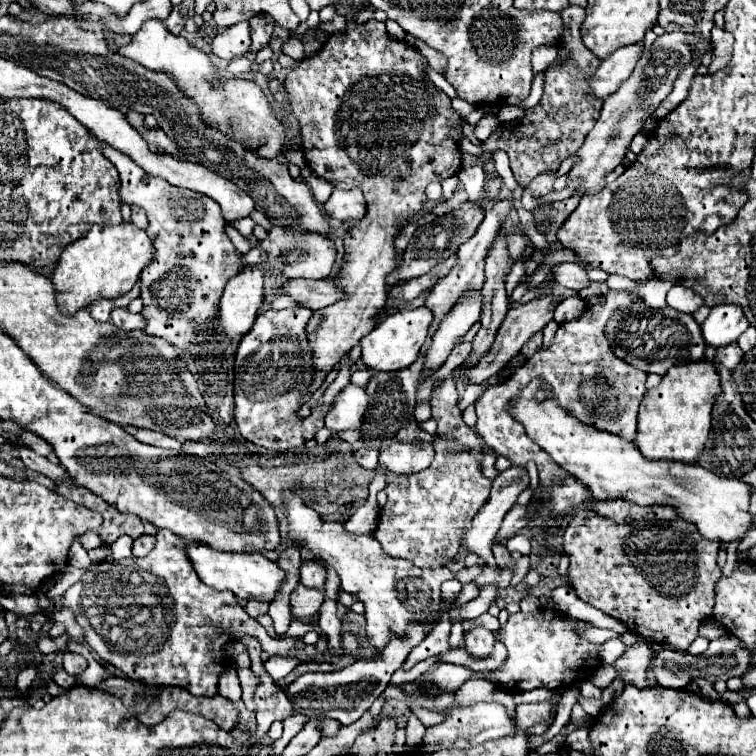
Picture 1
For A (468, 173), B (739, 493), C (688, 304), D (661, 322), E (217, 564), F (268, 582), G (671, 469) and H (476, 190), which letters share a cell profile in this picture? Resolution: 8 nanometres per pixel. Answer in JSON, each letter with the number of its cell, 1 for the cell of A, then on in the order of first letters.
{"A":1,"B":2,"C":3,"D":4,"E":5,"F":5,"G":2,"H":1}

